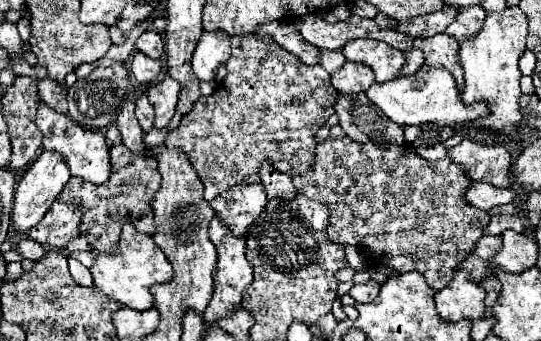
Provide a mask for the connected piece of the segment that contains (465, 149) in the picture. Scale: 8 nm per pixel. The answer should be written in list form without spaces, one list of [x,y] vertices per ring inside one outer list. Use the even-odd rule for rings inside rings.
[[[465,139],[461,145],[447,151],[447,155],[455,161],[465,165],[467,175],[473,181],[487,181],[495,187],[511,187],[509,169],[511,169],[511,155],[499,143],[477,143]]]

